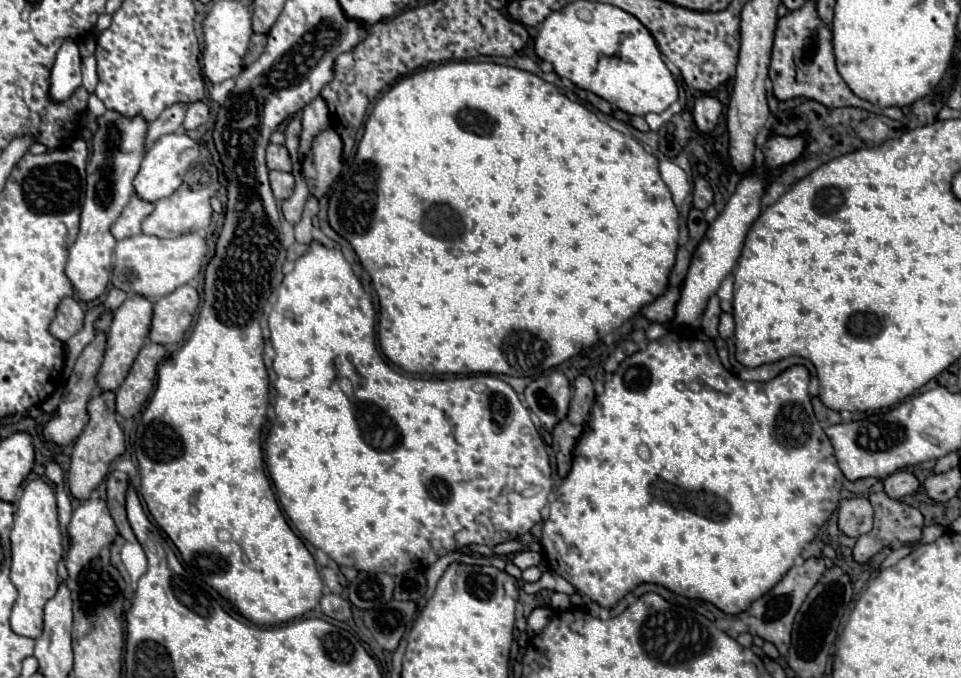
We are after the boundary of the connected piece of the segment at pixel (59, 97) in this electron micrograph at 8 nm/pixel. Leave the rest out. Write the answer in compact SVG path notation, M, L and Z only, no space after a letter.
M66 40L58 50L58 56L52 68L48 96L52 102L64 102L74 94L74 90L80 84L82 84L80 52L72 40Z

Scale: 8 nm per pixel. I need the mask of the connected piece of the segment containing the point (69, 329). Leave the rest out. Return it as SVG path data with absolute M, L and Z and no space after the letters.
M64 298L58 306L54 322L50 324L50 332L58 340L66 342L78 330L82 330L82 324L84 324L84 308L78 304L76 298Z

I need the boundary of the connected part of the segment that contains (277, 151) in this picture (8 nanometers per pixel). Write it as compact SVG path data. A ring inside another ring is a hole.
M270 144L268 150L266 150L266 160L268 160L270 170L282 170L282 172L292 170L292 160L290 160L290 154L284 146Z

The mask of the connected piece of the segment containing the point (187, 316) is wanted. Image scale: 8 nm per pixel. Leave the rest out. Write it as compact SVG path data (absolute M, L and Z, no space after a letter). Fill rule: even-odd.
M182 286L172 294L166 294L154 302L154 318L150 328L150 340L158 344L182 342L198 310L200 296L196 288Z

